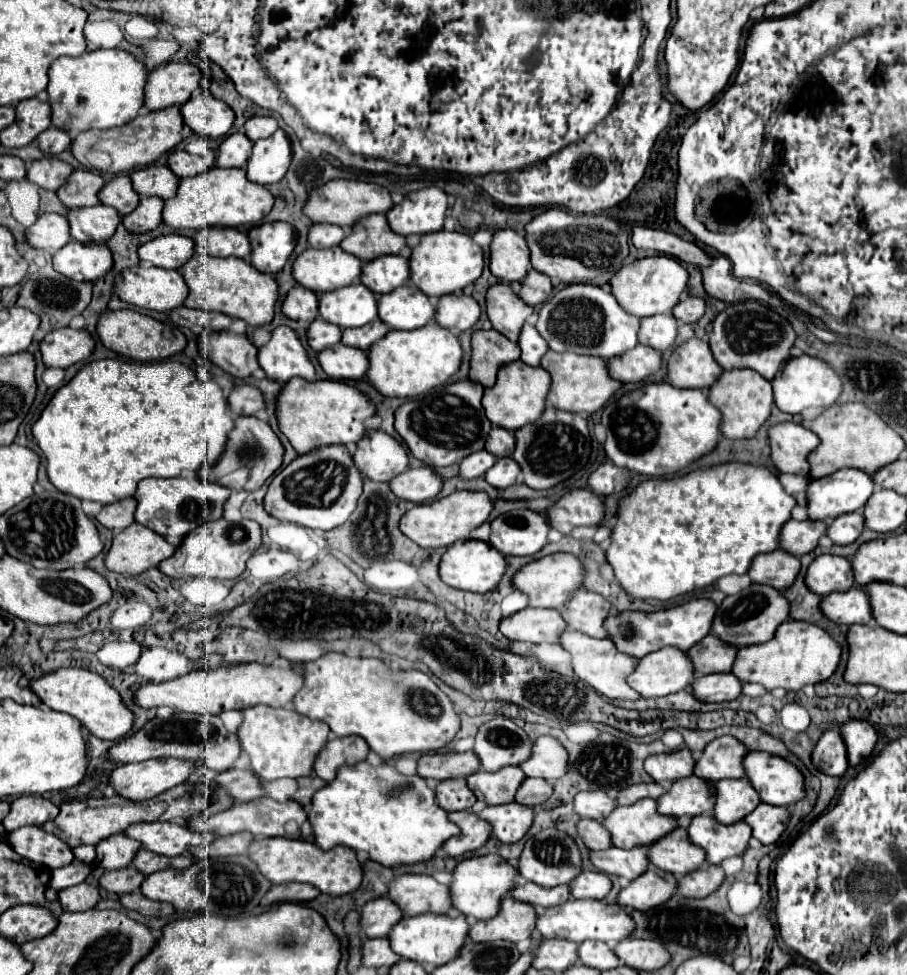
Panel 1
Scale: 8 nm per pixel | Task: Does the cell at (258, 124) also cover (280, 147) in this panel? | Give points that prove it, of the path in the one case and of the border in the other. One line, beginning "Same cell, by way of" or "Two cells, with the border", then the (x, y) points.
Two cells, with the border (254, 142), (270, 137), (274, 133), (274, 130), (277, 130), (279, 128)

